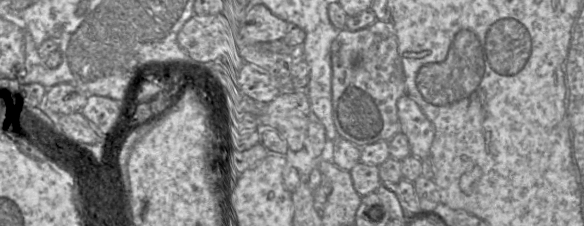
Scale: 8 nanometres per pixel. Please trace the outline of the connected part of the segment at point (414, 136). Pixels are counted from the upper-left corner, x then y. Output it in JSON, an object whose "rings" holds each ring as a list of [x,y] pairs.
{"rings":[[[402,96],[397,106],[401,133],[408,138],[411,156],[428,159],[435,135],[433,124],[409,96]]]}

